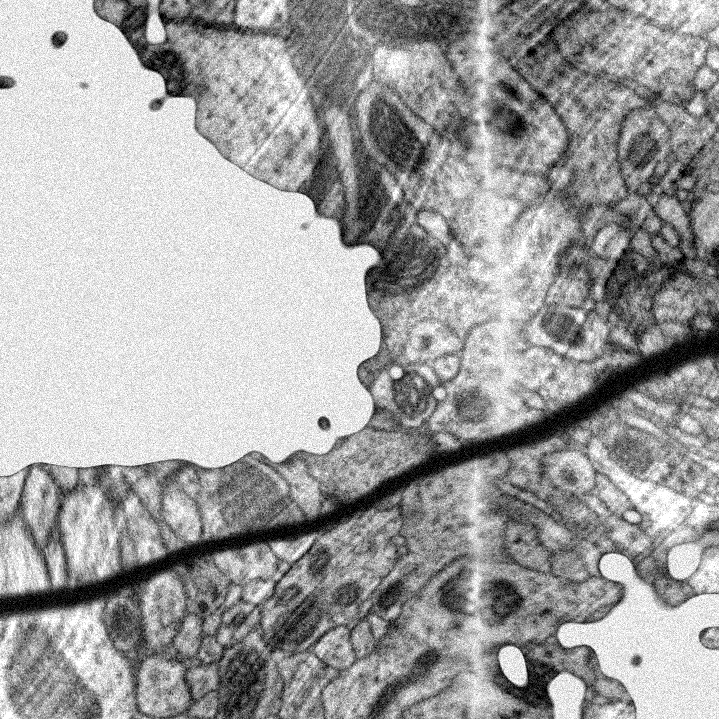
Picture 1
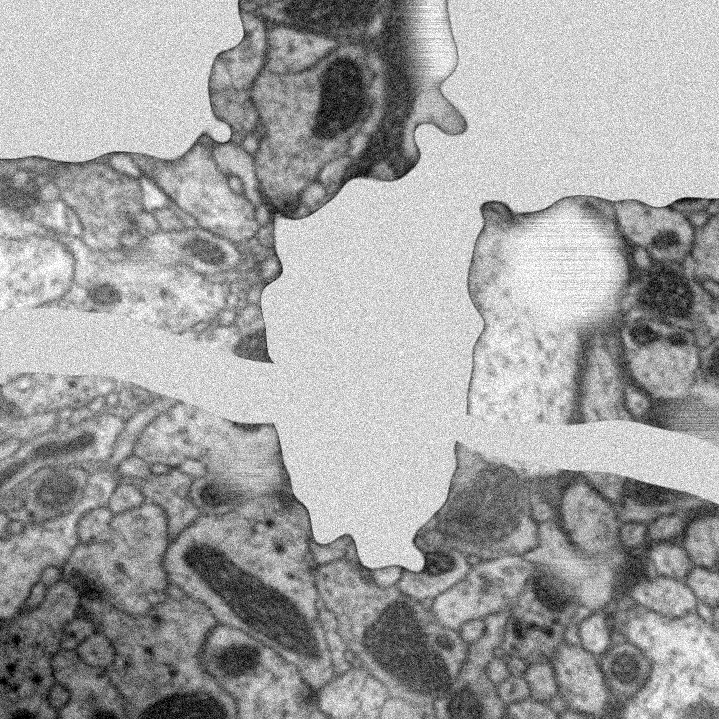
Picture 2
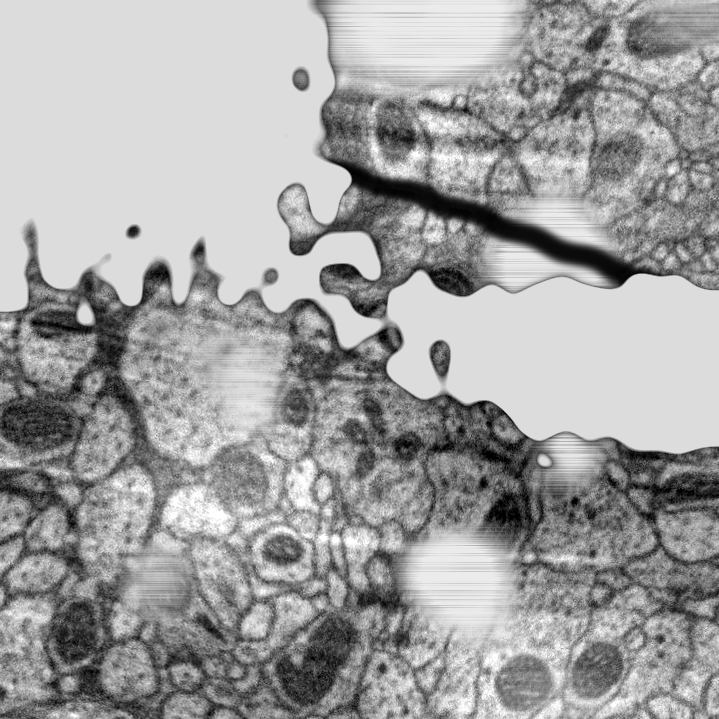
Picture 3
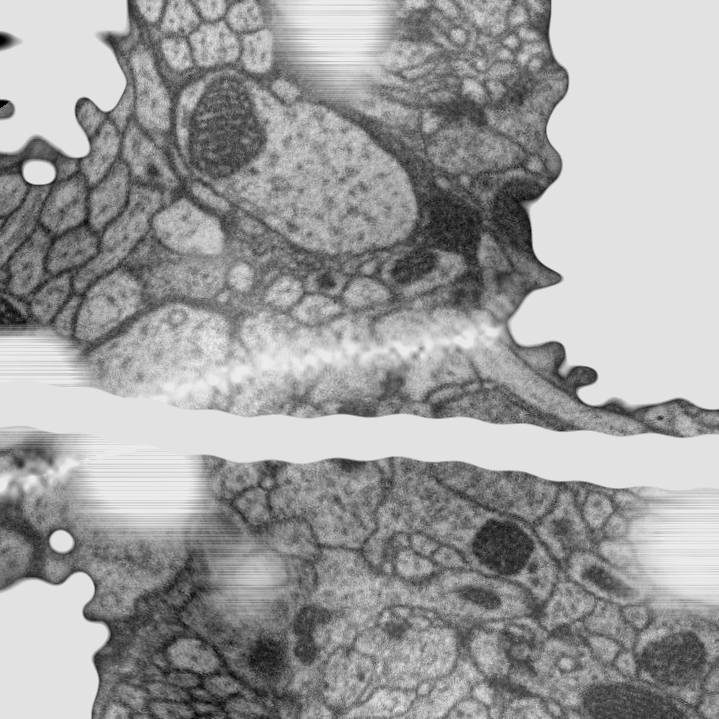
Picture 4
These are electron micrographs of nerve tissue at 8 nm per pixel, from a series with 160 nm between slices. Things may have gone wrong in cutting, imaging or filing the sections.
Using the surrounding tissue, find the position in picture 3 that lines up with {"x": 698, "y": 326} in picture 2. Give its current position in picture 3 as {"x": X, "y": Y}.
{"x": 29, "y": 316}

